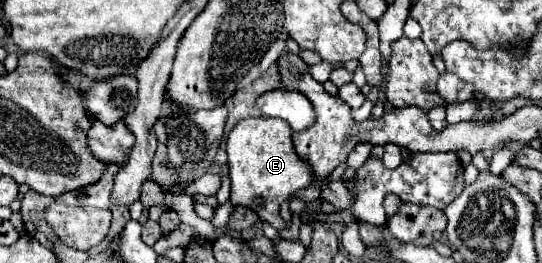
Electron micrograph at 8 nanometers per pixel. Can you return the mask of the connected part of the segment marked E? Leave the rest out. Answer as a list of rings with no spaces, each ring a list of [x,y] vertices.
[[[246,118],[240,120],[226,140],[228,168],[230,168],[230,204],[246,206],[258,214],[260,220],[284,230],[286,224],[280,216],[280,204],[294,192],[312,184],[312,170],[296,158],[292,146],[292,130],[288,122],[278,118]]]

